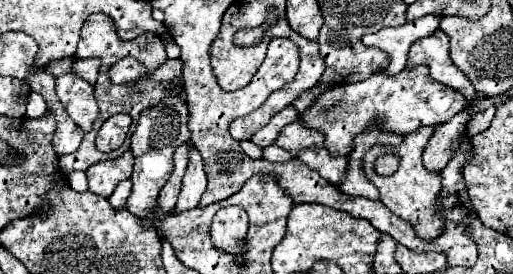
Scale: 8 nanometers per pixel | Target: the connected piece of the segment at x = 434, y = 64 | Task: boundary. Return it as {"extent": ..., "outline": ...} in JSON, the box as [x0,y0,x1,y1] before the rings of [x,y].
{"extent":[406,28,478,108],"outline":[[[438,28],[432,36],[420,38],[418,42],[412,44],[412,48],[408,52],[406,68],[414,68],[418,64],[428,64],[430,78],[460,92],[466,98],[468,108],[470,108],[478,100],[476,90],[474,90],[474,86],[470,86],[470,80],[466,80],[466,76],[454,66],[448,52],[450,52],[448,50],[448,34]]]}

